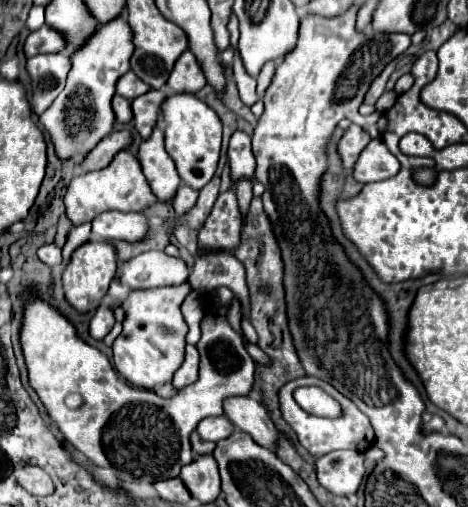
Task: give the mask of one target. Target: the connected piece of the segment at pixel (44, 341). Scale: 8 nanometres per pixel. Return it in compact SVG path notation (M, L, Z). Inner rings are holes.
M31 296L29 302L25 304L23 324L21 324L21 348L23 348L25 362L27 362L27 370L29 370L29 382L31 382L33 390L39 394L39 398L41 398L41 402L43 402L47 414L49 414L49 416L53 418L53 422L59 426L59 430L61 430L61 434L65 436L65 440L67 440L69 444L73 444L81 454L85 454L95 466L113 472L121 482L155 482L155 480L175 478L175 476L179 476L179 470L181 470L185 464L189 464L189 462L193 460L193 450L191 450L191 444L189 444L189 436L191 436L191 432L197 428L197 424L199 424L203 418L207 418L207 416L221 416L221 414L223 414L223 400L225 400L225 398L231 398L231 396L247 396L247 394L251 392L251 388L253 388L253 382L255 382L255 362L253 362L253 358L249 356L249 352L245 350L245 338L243 338L239 332L235 332L235 330L231 328L231 324L227 322L227 316L229 316L229 308L215 306L215 304L211 304L211 302L205 304L205 316L203 316L203 320L201 320L201 340L195 344L197 350L199 350L199 358L201 358L201 362L199 362L199 378L197 378L197 382L193 382L191 386L185 386L183 390L179 390L173 398L161 398L161 396L157 396L157 394L151 392L151 390L135 388L135 386L131 386L129 382L125 382L125 380L113 370L113 366L111 366L111 362L107 360L107 356L101 354L97 348L91 348L89 344L85 344L85 342L77 336L75 326L73 326L67 318L63 318L55 306L47 304L47 302L43 302L43 300L35 298L35 296ZM73 396L79 396L81 402L69 402Z

